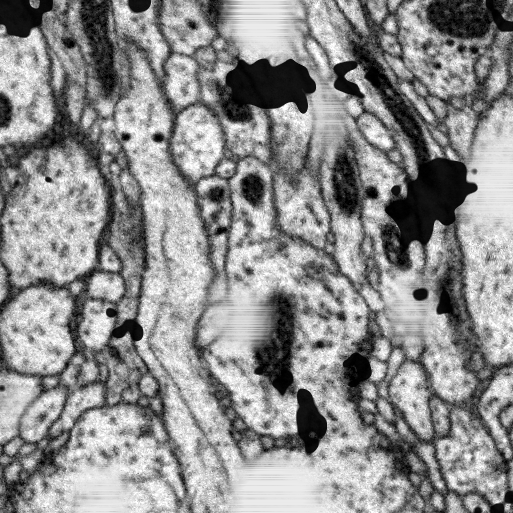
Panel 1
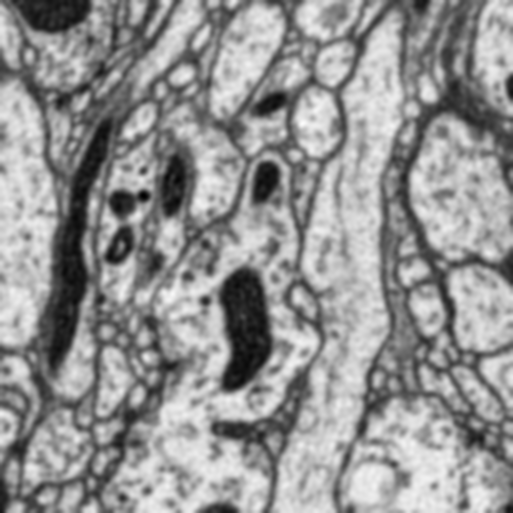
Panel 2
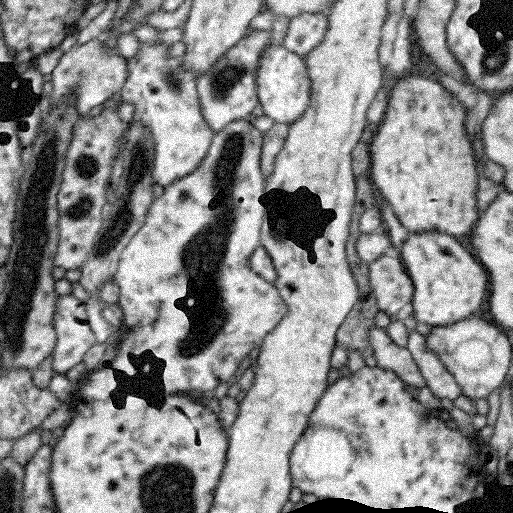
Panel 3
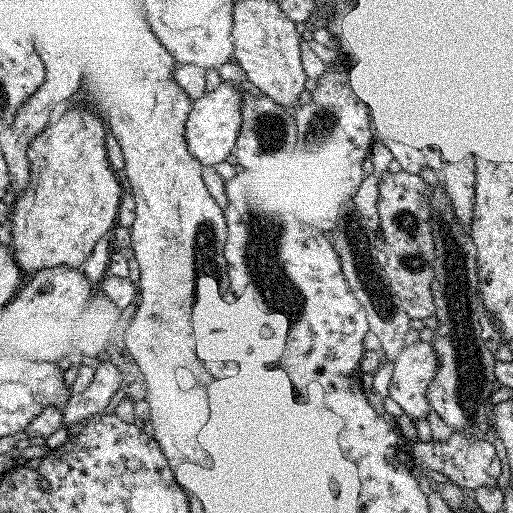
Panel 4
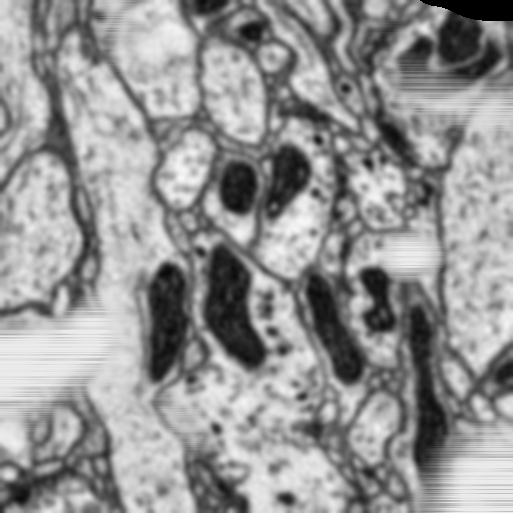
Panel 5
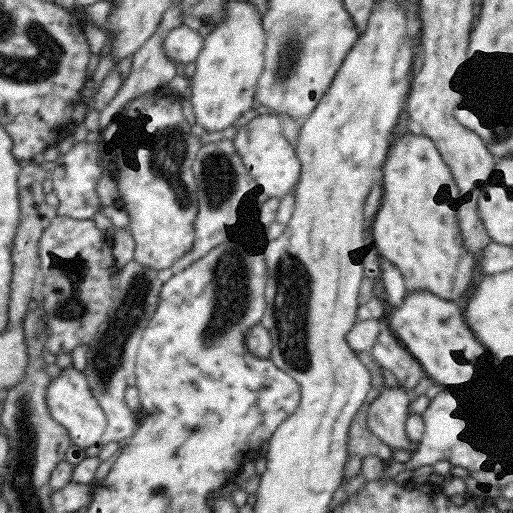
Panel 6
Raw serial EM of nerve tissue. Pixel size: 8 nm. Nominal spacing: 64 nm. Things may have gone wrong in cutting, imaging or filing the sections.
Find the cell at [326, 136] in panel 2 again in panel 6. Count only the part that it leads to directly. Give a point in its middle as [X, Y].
[266, 154]

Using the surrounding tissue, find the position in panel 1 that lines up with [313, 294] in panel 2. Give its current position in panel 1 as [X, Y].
[209, 308]

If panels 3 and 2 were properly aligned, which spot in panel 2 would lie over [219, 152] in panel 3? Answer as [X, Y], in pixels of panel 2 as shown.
[251, 186]

